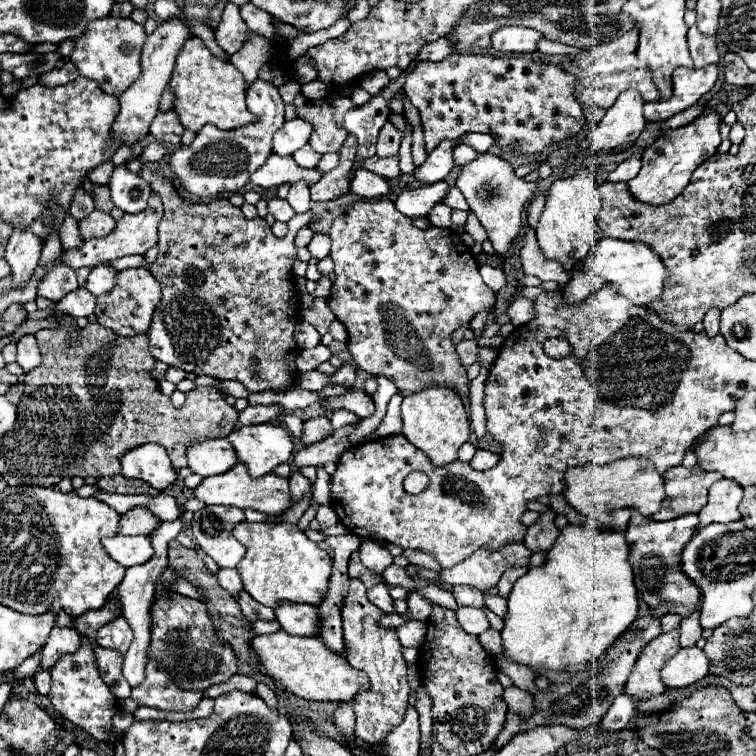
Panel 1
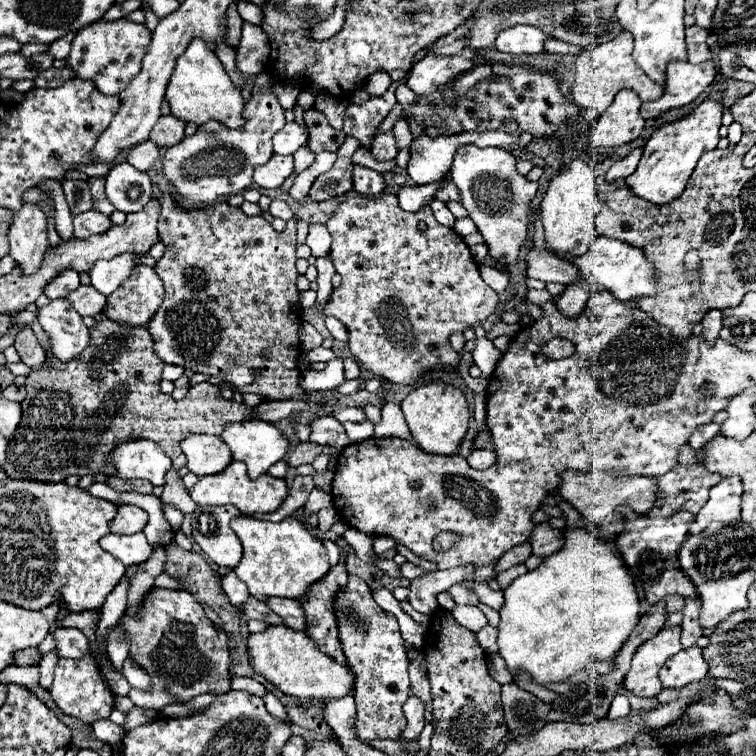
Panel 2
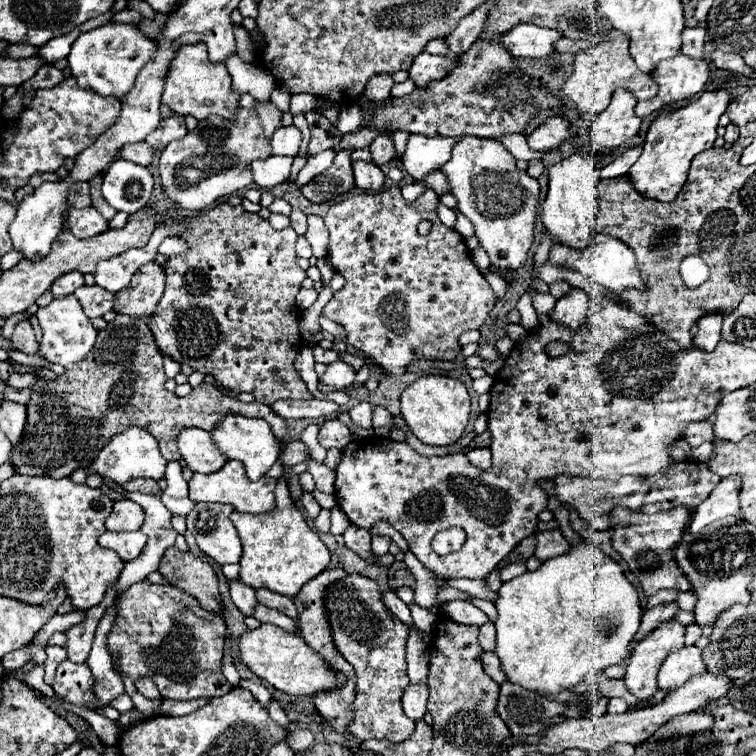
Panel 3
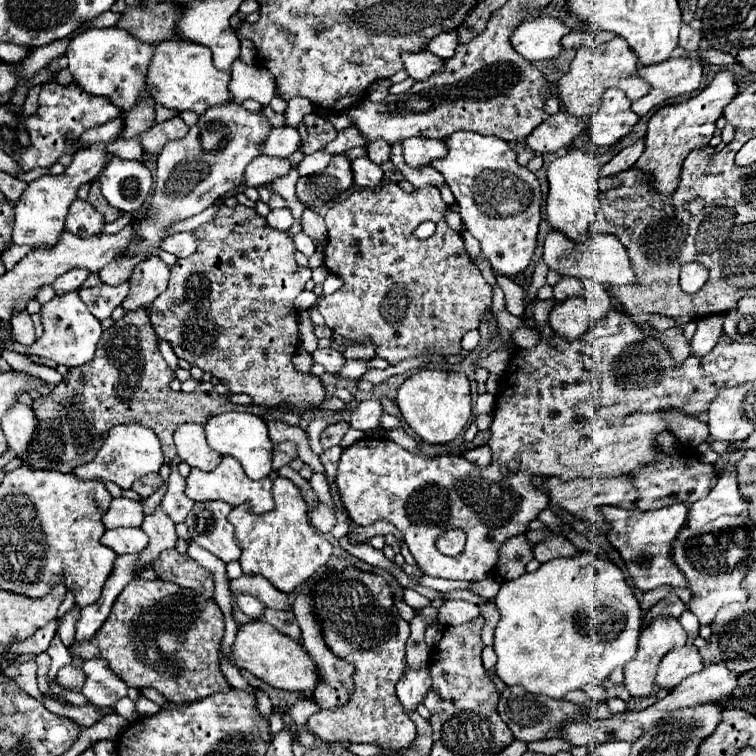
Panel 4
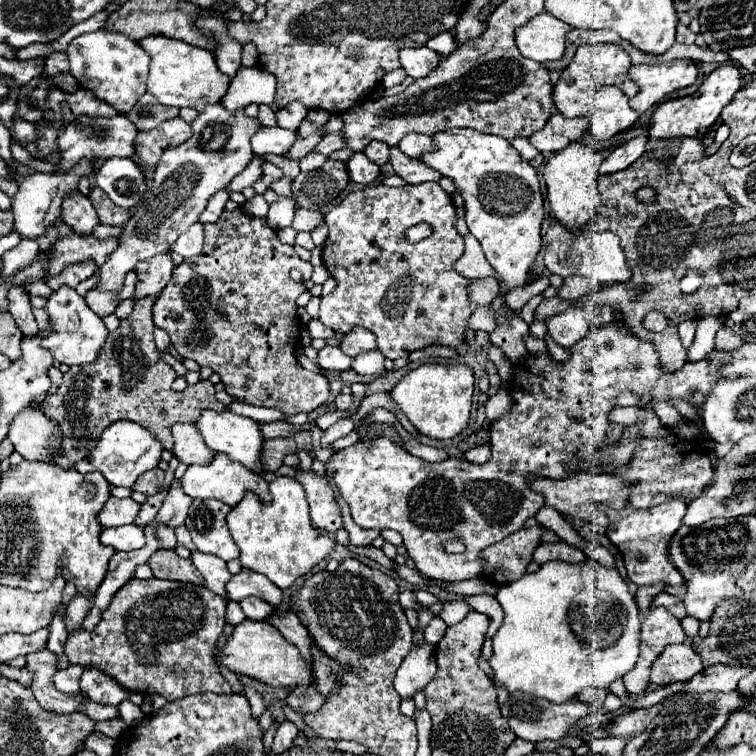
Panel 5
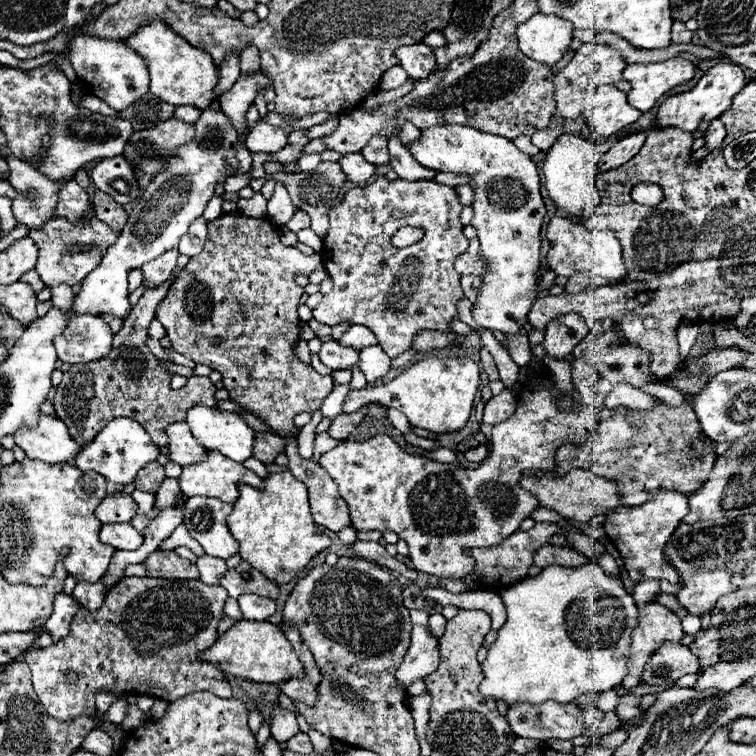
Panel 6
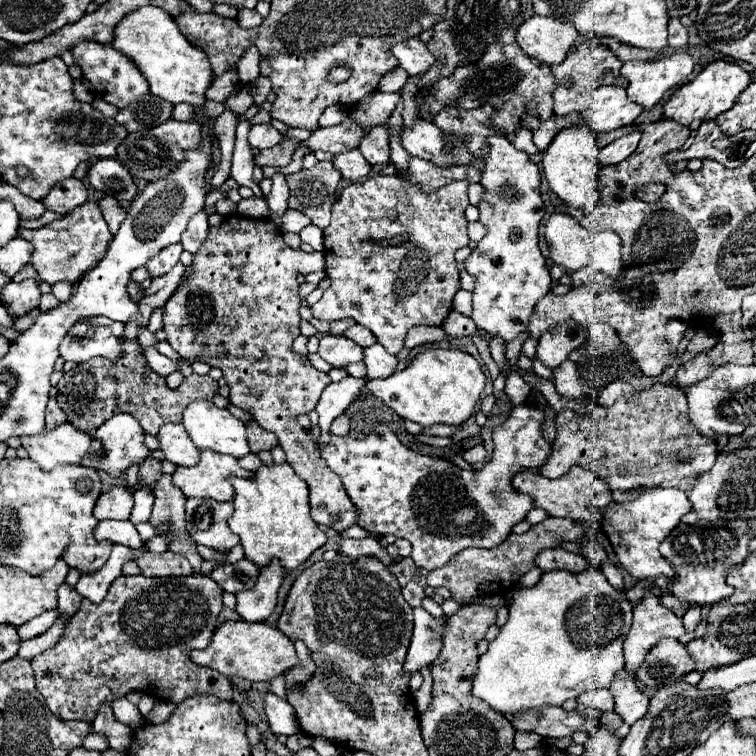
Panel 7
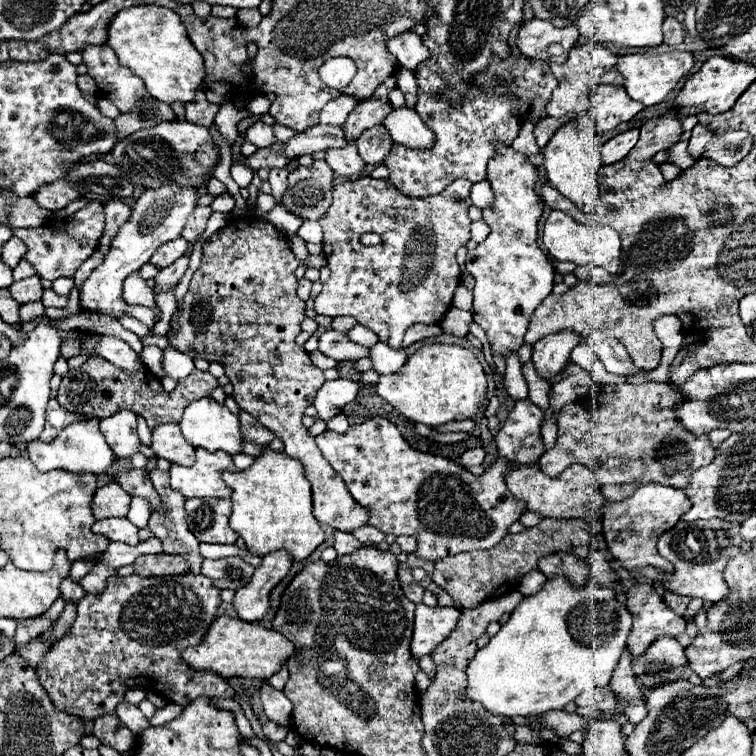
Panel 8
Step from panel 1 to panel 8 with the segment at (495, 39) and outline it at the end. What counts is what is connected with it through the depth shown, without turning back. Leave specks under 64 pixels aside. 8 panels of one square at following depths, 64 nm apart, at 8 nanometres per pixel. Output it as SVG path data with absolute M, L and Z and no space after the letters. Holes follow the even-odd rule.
M538 18L524 22L516 34L516 46L524 56L532 60L544 60L548 64L564 62L576 40L578 40L576 26L556 28L548 24L548 20Z

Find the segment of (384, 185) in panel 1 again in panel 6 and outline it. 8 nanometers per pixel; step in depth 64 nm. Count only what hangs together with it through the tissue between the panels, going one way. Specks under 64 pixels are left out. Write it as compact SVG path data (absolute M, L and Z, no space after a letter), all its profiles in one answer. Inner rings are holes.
M356 152L356 154L344 154L338 160L338 164L340 164L342 172L346 174L346 178L350 182L354 182L354 184L364 184L376 172L376 166L372 166L370 162L366 162L360 152Z

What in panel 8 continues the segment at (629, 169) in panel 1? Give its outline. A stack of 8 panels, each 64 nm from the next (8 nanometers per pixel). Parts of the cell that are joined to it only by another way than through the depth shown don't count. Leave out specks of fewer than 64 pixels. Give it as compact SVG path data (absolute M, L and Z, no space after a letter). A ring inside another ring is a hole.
M630 128L626 132L616 134L614 138L610 138L606 144L602 144L602 162L604 164L612 164L622 160L638 142L638 130Z

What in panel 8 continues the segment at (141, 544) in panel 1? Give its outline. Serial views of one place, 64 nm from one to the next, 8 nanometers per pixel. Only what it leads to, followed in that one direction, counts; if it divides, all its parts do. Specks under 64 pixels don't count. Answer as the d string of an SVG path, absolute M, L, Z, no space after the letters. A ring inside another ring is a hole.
M108 518L108 520L96 520L92 526L92 532L106 536L108 540L118 540L126 544L138 544L138 530L128 518Z

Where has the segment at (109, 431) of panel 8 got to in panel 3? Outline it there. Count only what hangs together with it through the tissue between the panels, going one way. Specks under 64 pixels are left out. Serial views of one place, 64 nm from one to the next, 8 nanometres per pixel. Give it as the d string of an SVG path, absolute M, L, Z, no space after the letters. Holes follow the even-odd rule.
M126 428L124 432L118 432L116 436L112 436L112 440L100 450L100 454L92 462L92 466L76 470L70 478L76 484L80 484L80 482L86 482L86 478L90 474L100 474L102 478L108 478L114 484L126 484L134 478L160 480L164 476L164 468L166 468L166 460L162 458L162 454L158 450L158 440L146 428Z

